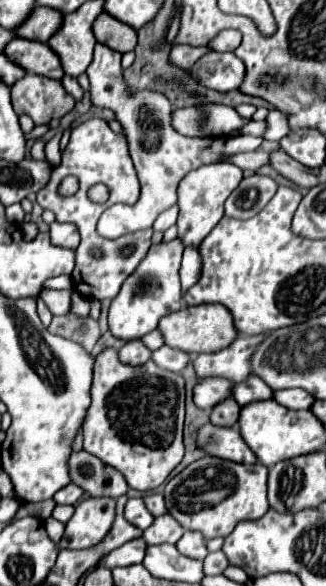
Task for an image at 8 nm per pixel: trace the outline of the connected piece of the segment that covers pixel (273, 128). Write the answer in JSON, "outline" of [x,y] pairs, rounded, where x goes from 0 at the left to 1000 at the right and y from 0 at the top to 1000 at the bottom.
{"outline":[[[844,186],[825,189],[825,196],[813,200],[813,210],[819,210],[819,224],[807,227],[807,237],[825,237],[825,241],[856,241],[893,224],[868,193],[850,193]]]}

